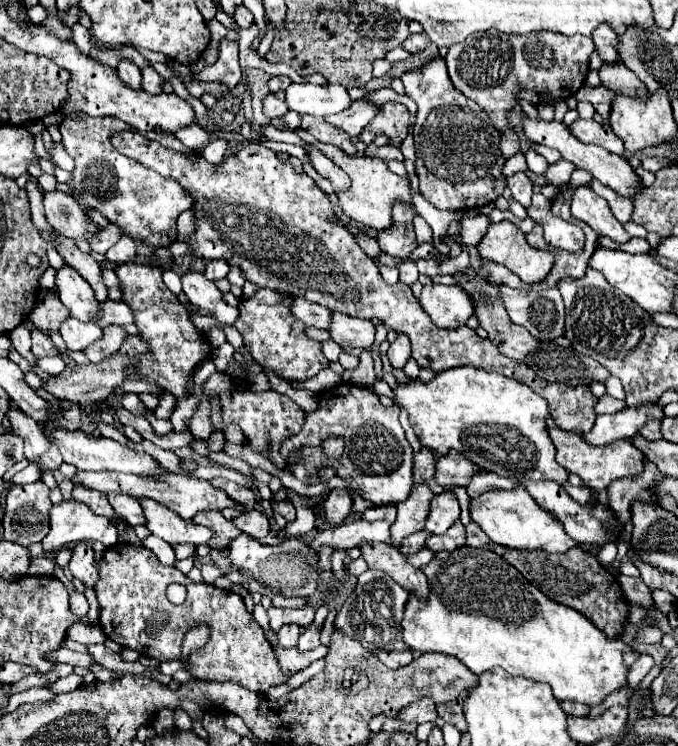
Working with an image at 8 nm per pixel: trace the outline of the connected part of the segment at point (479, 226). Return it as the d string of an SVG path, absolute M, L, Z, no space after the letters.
M477 214L475 218L463 218L459 224L459 240L453 238L453 244L465 246L465 248L477 246L483 234L487 232L487 226L489 226L489 218L485 214Z

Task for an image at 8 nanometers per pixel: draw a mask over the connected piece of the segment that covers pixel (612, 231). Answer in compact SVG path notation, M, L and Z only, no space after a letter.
M581 186L575 190L573 202L571 202L571 214L583 220L585 224L589 224L599 236L607 236L617 244L623 244L631 238L625 232L623 224L617 222L617 218L613 218L605 198L593 194L589 186Z

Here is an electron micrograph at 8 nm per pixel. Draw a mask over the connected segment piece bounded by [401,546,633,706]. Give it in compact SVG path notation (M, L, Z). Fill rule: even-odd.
M463 546L453 550L447 560L433 558L421 570L429 578L429 602L423 604L411 594L401 624L403 640L411 650L417 650L421 654L439 652L455 656L475 674L483 674L495 666L501 666L509 674L521 674L537 682L547 682L553 688L555 698L561 702L571 700L587 706L597 706L609 696L609 692L617 692L629 686L629 666L625 666L623 654L633 652L633 648L621 638L607 638L605 632L593 626L593 622L577 610L547 598L499 554L483 548Z

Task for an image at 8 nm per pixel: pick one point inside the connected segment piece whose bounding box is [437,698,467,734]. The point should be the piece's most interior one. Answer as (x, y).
(452, 713)

